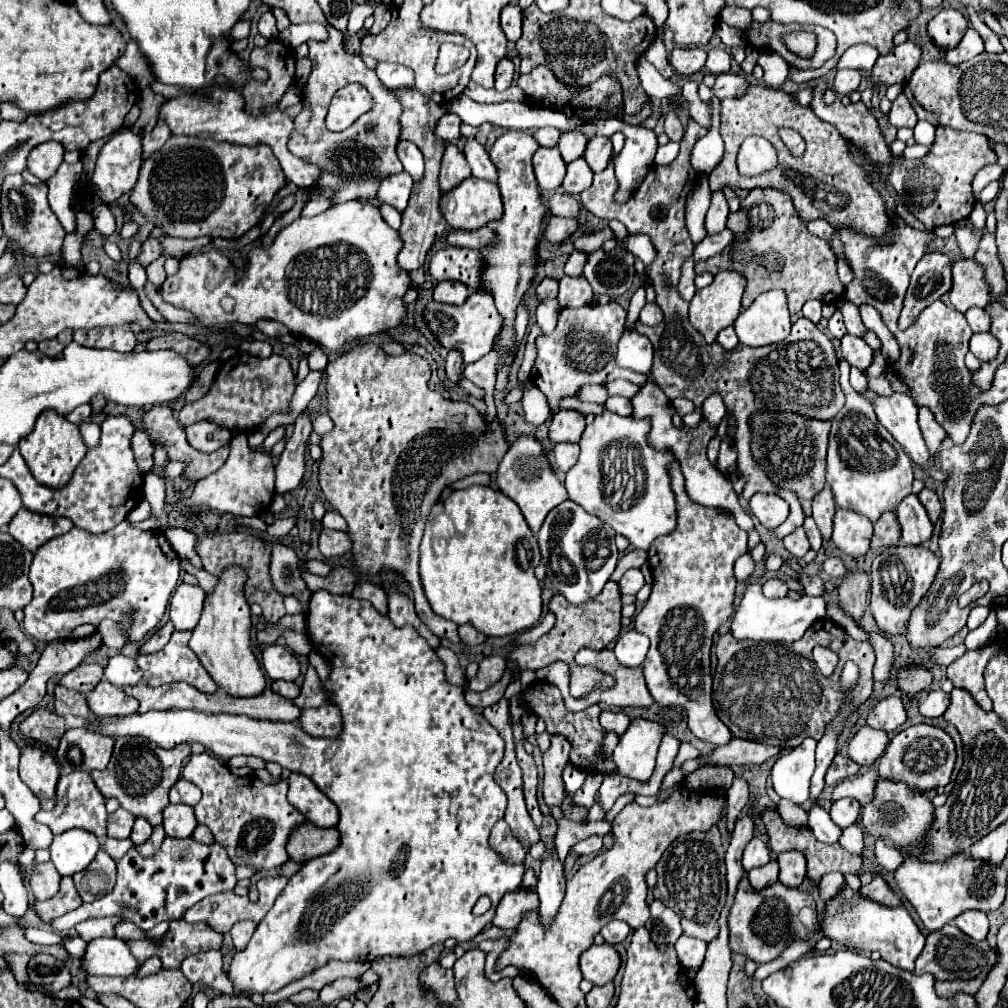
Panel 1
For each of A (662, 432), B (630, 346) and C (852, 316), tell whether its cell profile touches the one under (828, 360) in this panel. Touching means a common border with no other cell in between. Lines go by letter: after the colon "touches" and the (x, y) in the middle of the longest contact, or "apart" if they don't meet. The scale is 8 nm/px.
A: touches (660, 389)
B: touches (652, 347)
C: apart

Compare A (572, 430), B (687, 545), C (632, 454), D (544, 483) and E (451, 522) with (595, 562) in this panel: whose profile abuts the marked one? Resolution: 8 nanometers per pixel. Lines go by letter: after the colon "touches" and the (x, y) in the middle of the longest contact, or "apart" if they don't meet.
A: apart
B: apart
C: touches (592, 515)
D: touches (548, 513)
E: touches (538, 547)

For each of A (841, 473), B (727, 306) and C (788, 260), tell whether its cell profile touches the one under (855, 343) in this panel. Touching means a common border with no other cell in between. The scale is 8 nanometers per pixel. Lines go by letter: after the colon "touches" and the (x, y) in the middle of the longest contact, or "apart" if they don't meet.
A: touches (847, 361)
B: apart
C: apart

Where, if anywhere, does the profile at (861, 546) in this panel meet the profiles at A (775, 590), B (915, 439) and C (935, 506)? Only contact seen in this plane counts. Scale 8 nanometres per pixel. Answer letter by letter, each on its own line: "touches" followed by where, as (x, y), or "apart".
A: apart
B: apart
C: apart

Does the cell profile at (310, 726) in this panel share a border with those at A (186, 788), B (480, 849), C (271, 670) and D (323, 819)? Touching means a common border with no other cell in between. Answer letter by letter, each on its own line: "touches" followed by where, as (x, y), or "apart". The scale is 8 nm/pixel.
A: apart
B: touches (324, 737)
C: apart
D: apart

